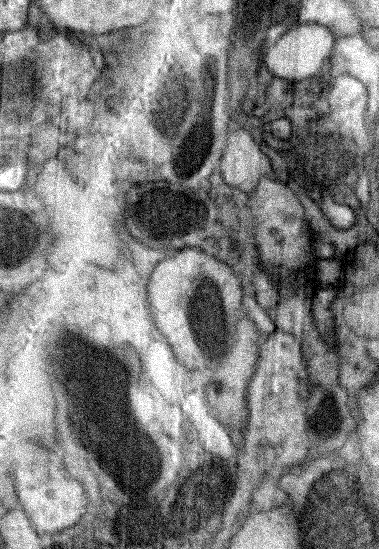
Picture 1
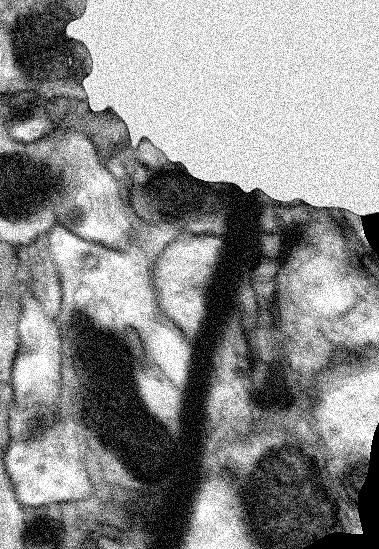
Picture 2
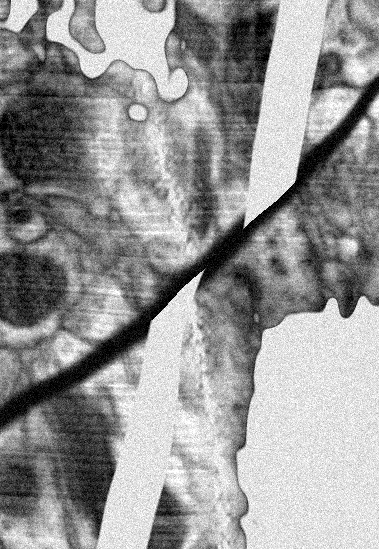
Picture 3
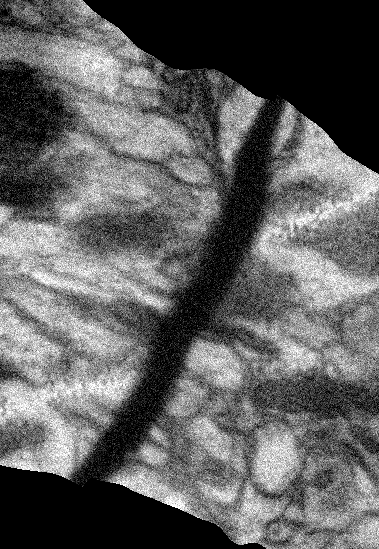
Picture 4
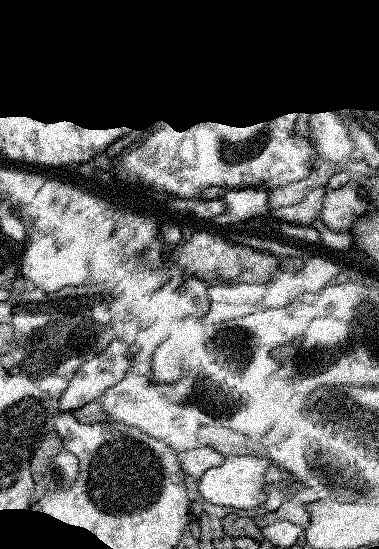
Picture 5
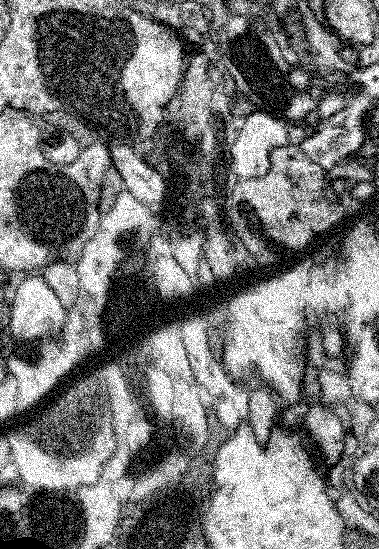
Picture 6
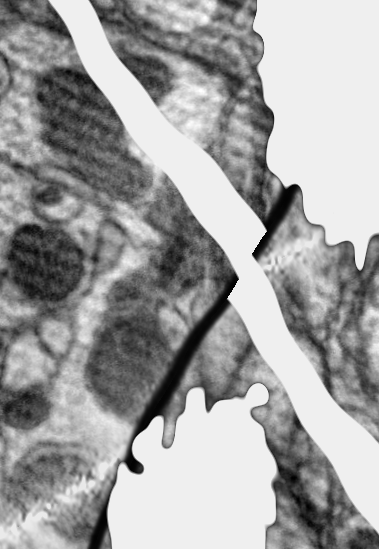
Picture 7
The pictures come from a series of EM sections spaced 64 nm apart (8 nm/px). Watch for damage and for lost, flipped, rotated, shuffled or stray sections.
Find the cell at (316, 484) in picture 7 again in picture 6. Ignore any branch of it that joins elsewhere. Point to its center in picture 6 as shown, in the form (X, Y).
(323, 426)

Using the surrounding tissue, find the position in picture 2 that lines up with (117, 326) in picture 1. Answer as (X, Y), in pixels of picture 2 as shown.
(118, 306)

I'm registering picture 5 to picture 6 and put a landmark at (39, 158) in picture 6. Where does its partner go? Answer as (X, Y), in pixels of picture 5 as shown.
(75, 487)

